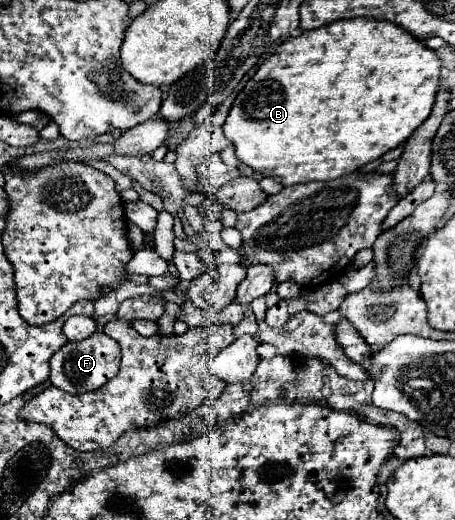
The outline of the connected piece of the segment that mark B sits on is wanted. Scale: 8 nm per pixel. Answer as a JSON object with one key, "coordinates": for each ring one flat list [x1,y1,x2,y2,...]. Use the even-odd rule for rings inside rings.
{"coordinates":[[341,19,315,31,303,31,299,37,291,37,285,43,281,43,277,51,257,69,253,79,245,85,243,97,235,99,231,113,223,125,223,131,225,137,235,145,235,155,239,161,243,161,253,171,265,177,277,179,281,185,297,185,305,181,331,181,339,179,341,175,357,171,359,167,379,159,387,151,401,145,429,117,437,89,439,89,439,57,435,55,435,51,427,49,421,41,417,41,413,35,405,33,401,27,393,23,373,19]]}

